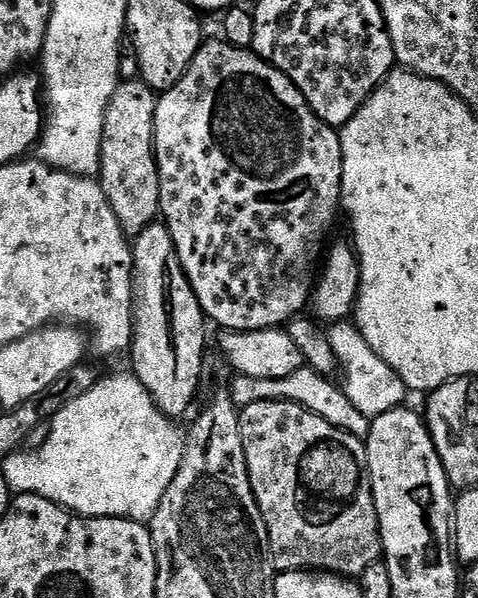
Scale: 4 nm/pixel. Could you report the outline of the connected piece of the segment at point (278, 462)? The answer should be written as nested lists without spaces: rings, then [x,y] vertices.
[[[262,401],[242,406],[239,409],[239,426],[241,427],[241,443],[245,447],[245,463],[249,471],[253,495],[257,499],[257,507],[265,519],[267,547],[276,570],[322,571],[334,573],[344,579],[355,579],[358,578],[361,571],[365,571],[365,567],[369,567],[369,563],[380,560],[383,545],[379,541],[379,524],[373,503],[371,476],[367,473],[367,447],[364,438],[349,435],[349,431],[341,431],[337,427],[333,427],[333,423],[325,423],[323,417],[309,412],[305,407],[292,401]]]

